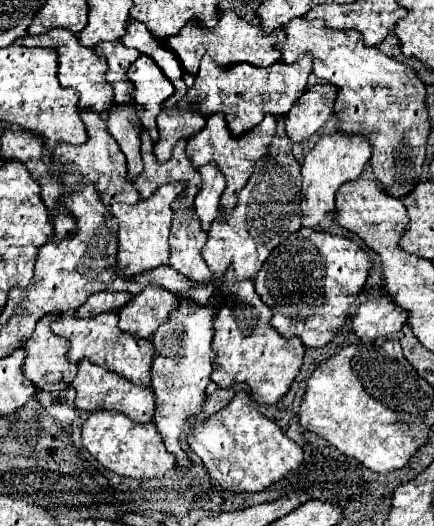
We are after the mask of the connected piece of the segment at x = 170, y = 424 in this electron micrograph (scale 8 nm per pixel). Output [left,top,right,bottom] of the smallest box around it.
[152,299,214,469]

